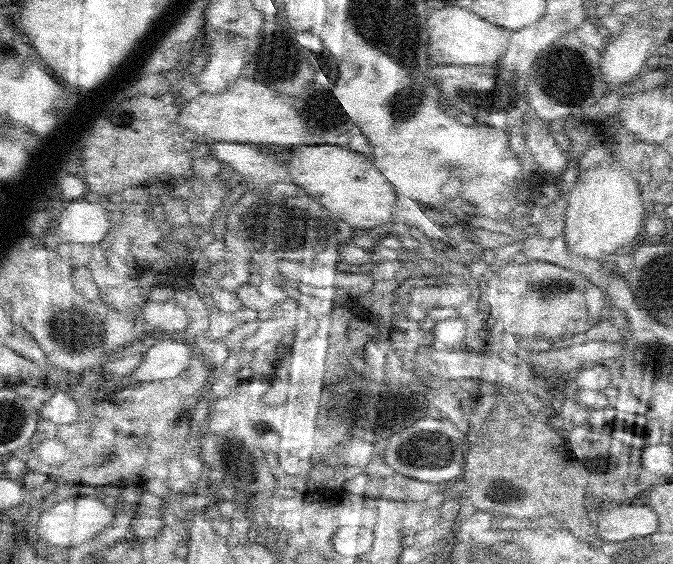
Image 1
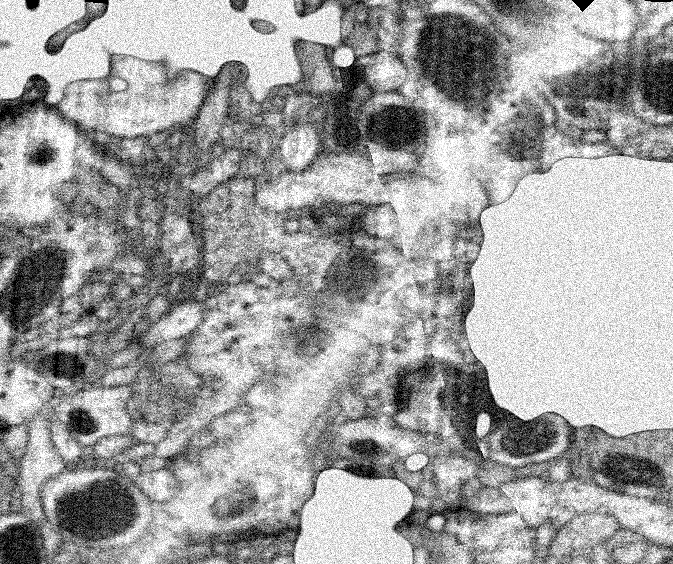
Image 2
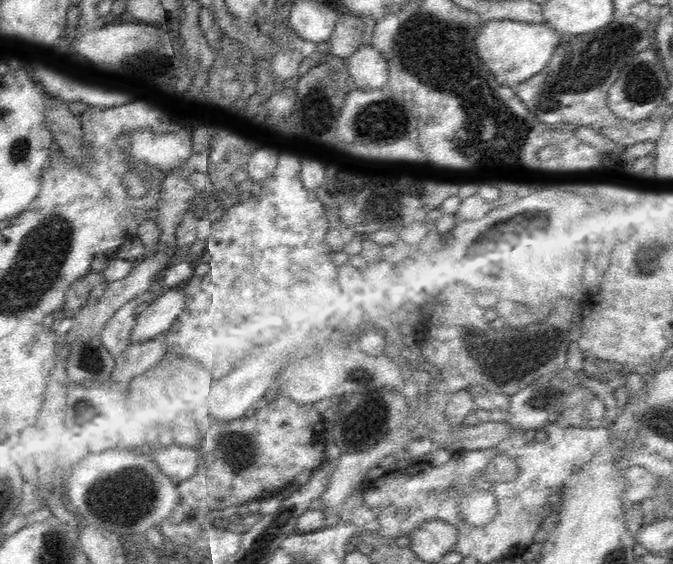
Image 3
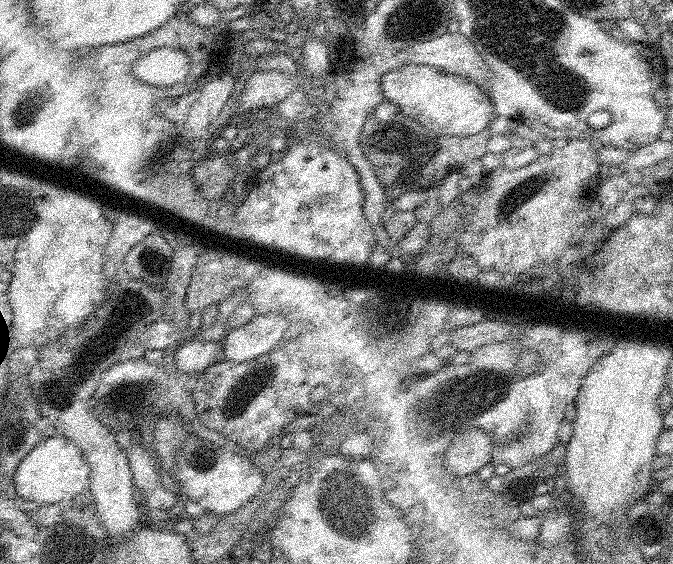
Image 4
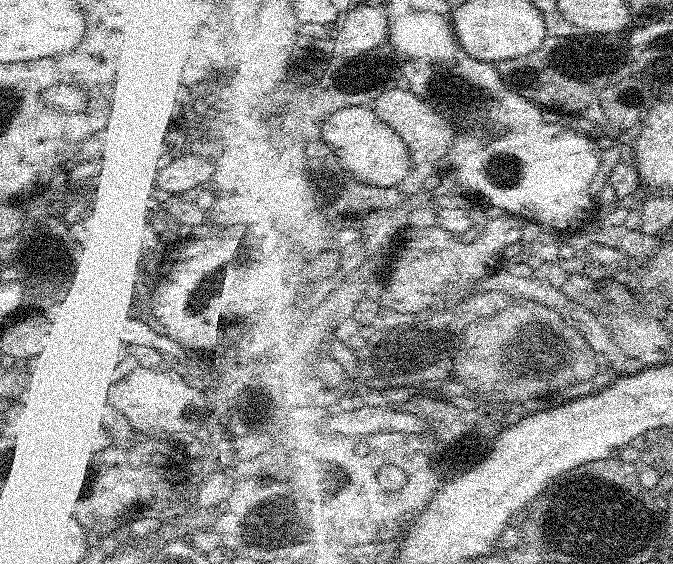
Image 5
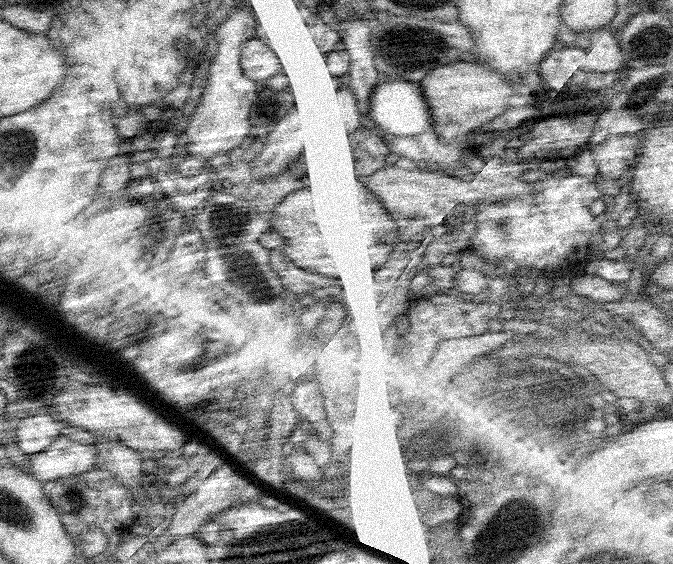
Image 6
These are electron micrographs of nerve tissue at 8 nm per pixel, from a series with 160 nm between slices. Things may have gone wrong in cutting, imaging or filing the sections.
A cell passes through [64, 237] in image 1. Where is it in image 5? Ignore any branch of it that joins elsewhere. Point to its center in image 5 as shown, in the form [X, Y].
[6, 298]

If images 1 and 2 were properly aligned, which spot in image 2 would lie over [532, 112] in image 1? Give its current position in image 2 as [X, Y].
[636, 124]

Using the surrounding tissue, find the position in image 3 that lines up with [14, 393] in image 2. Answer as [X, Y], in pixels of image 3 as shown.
[22, 388]

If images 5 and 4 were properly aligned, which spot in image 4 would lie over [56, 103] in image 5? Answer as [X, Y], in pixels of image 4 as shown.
[160, 65]

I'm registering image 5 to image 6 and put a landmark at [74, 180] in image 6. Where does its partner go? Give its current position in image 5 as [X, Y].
[73, 126]

